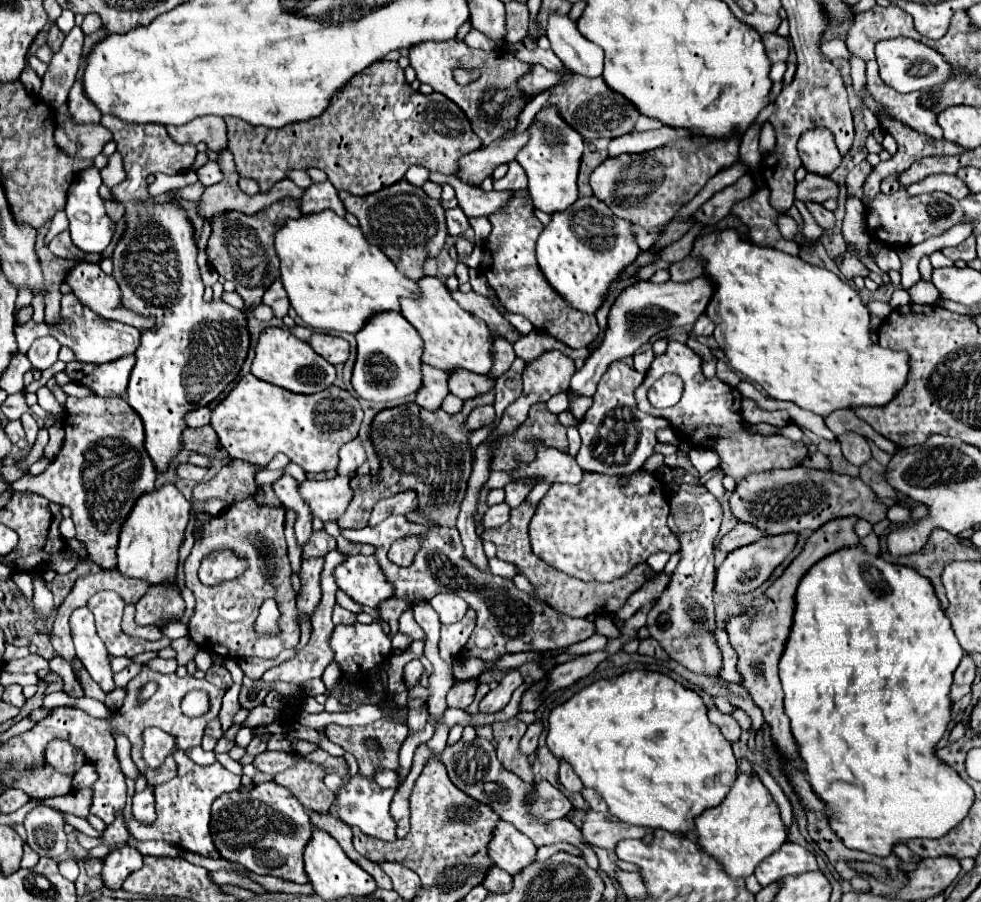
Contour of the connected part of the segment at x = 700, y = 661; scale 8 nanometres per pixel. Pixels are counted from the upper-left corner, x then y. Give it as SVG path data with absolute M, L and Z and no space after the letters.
M680 485L678 493L670 499L670 517L668 527L680 541L680 563L648 613L648 631L650 635L664 647L664 651L694 673L702 673L714 679L720 679L720 649L716 649L712 629L714 623L714 581L716 581L716 567L714 567L714 545L722 521L722 509L718 499L706 489L696 485Z

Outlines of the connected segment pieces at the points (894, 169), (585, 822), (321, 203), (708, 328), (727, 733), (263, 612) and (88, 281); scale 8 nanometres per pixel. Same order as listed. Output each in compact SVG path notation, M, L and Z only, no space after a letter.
M864 91L862 97L864 97L866 107L868 107L868 109L876 115L876 119L880 121L882 129L888 131L888 133L896 139L896 143L898 143L898 151L896 151L896 155L892 155L890 161L882 161L882 163L880 163L878 167L874 167L874 171L868 175L868 181L864 183L864 195L866 195L866 197L880 193L880 181L882 181L884 177L888 177L888 175L894 173L903 172L909 168L914 161L918 161L918 159L922 159L922 157L930 157L930 155L956 155L956 153L962 153L962 151L964 151L964 149L960 149L960 145L952 145L952 143L946 141L946 139L936 139L936 141L934 141L932 137L926 137L926 135L922 135L922 133L916 133L914 129L910 129L908 125L904 125L904 123L900 123L900 121L896 121L896 119L892 119L892 117L886 117L886 115L882 113L880 103L878 103L868 91Z
M582 789L582 797L588 803L588 811L582 819L582 843L590 847L602 847L602 849L614 849L618 841L638 837L642 839L646 833L652 833L652 829L646 827L634 827L630 823L608 823L606 819L606 803L602 801L600 793L594 789Z
M324 181L324 183L314 183L310 189L304 191L302 197L302 213L304 215L312 215L312 213L320 213L320 211L334 211L336 215L344 217L346 209L342 205L342 201L338 199L338 193L334 189L332 183Z
M702 315L702 317L698 317L698 321L696 321L696 325L694 325L694 333L696 335L712 335L714 333L714 323L706 317L706 315Z
M710 707L708 709L708 717L710 717L710 721L714 723L714 725L718 725L718 729L720 729L720 733L728 739L728 741L738 741L740 739L740 733L742 733L742 729L740 729L740 725L736 723L736 719L734 717L730 717L730 715L724 715L724 713L720 713L718 709L714 709L714 707Z
M264 601L264 607L260 607L260 615L256 621L256 631L260 633L272 633L276 631L276 621L278 621L278 605L276 601Z
M78 263L66 277L66 283L74 289L74 295L88 305L94 313L104 319L120 321L132 325L140 331L152 329L156 321L152 317L142 317L122 305L122 293L114 277L106 275L94 263Z

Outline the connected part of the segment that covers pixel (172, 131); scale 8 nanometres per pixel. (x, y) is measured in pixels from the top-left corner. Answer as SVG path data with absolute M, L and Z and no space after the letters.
M200 117L186 125L168 125L168 135L178 143L206 143L210 151L228 149L228 129L222 117Z

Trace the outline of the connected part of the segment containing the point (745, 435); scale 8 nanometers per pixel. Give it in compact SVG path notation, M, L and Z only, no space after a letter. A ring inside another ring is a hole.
M672 341L666 349L666 353L658 355L646 373L648 377L644 383L636 389L636 401L638 407L646 413L660 415L670 421L672 429L680 439L686 439L692 443L692 447L704 447L710 451L716 451L720 457L720 467L724 469L726 475L734 477L744 477L748 473L756 471L768 471L768 469L780 469L780 467L794 467L804 461L808 455L808 447L802 441L792 441L782 435L772 435L772 437L762 437L758 433L750 433L746 429L746 423L742 419L742 395L736 387L730 387L728 383L720 381L718 377L706 379L700 367L702 359L688 347L682 345L680 341ZM662 373L676 373L684 381L684 395L678 405L670 409L656 409L648 403L648 389L656 379L662 377ZM712 439L712 441L710 441Z

